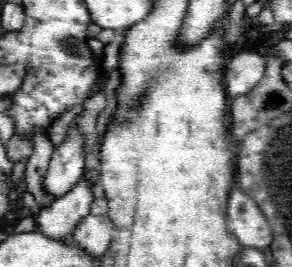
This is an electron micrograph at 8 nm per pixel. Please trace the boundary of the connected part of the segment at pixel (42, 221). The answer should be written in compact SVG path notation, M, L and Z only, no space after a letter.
M99 167L95 175L88 175L88 171L84 170L68 192L60 194L50 208L41 209L35 219L36 228L54 237L65 238L67 234L72 234L76 221L91 212L95 200L94 186L99 177Z

